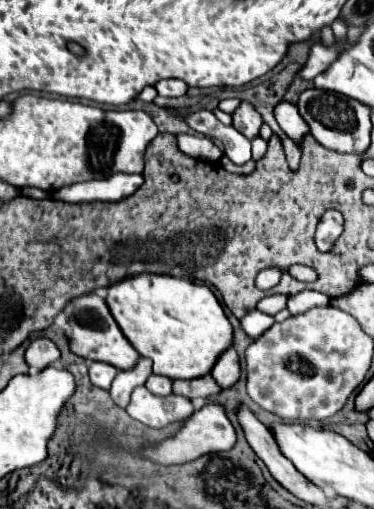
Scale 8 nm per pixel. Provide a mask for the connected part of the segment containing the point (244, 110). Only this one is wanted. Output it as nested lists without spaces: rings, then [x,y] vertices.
[[[240,103],[240,107],[234,111],[232,115],[234,119],[234,127],[246,137],[246,139],[254,139],[260,135],[260,127],[262,127],[262,117],[258,115],[258,111],[250,105],[250,103]]]

